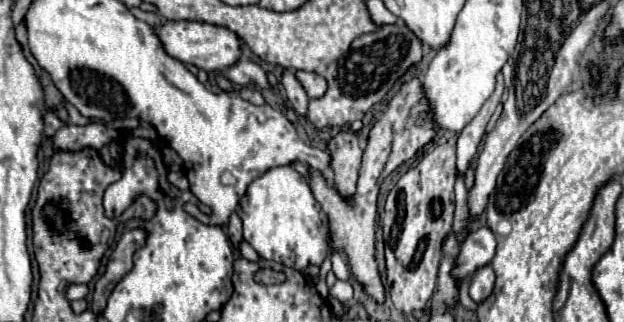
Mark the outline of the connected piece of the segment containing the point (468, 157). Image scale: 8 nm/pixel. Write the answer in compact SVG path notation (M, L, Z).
M502 72L498 73L496 78L496 88L494 95L484 103L484 107L480 109L480 113L462 129L462 133L458 135L458 143L456 143L456 175L464 175L470 167L470 163L474 161L474 157L480 151L482 139L484 139L484 131L486 131L486 123L490 119L490 115L494 113L496 105L499 104L504 91L504 78Z

